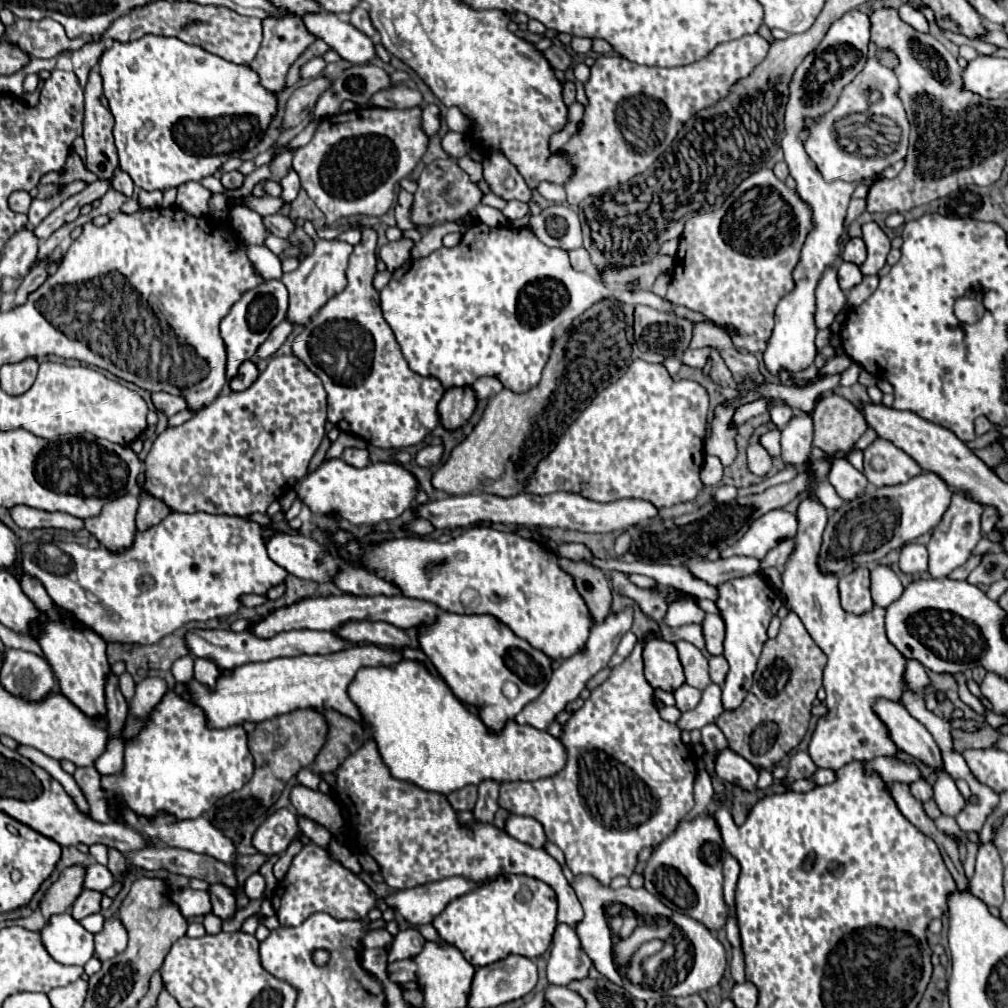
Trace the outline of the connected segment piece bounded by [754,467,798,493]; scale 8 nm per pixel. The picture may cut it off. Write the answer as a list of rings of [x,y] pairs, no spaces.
[[[784,467],[776,475],[768,477],[764,482],[760,484],[754,485],[754,493],[761,493],[771,486],[791,481],[797,476],[797,474],[798,471],[795,469],[795,467]]]

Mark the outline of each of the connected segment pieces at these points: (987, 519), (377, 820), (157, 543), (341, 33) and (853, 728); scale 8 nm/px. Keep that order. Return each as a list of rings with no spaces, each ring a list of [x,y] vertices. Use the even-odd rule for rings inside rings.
[[[985,507],[983,521],[981,521],[983,533],[989,533],[989,531],[995,527],[995,523],[997,523],[997,521],[999,521],[999,513],[997,513],[997,509],[993,509],[993,507]]]
[[[367,737],[365,745],[357,753],[349,755],[339,765],[337,797],[351,815],[349,821],[357,845],[381,865],[381,875],[393,889],[403,891],[453,875],[483,881],[497,875],[525,873],[527,877],[545,881],[557,893],[559,923],[575,929],[577,921],[583,917],[581,903],[565,879],[561,865],[545,849],[533,849],[491,823],[469,823],[467,827],[461,827],[445,795],[423,791],[413,783],[395,779],[371,737]]]
[[[169,513],[159,525],[137,533],[131,549],[123,553],[109,553],[107,549],[87,549],[77,543],[27,543],[21,547],[21,565],[35,575],[67,613],[81,619],[107,641],[153,645],[165,635],[173,633],[187,621],[209,621],[235,615],[241,605],[241,595],[265,595],[271,587],[285,581],[289,573],[273,565],[267,555],[265,541],[279,533],[255,521],[229,515],[209,513]]]
[[[329,11],[305,13],[301,21],[313,37],[325,41],[333,51],[337,51],[349,63],[363,65],[375,57],[373,41],[365,33],[357,31],[351,23],[341,21],[335,13]]]
[[[815,487],[797,507],[799,531],[795,535],[795,553],[785,563],[783,595],[787,607],[799,615],[813,641],[827,655],[823,671],[823,687],[827,691],[829,713],[817,721],[815,733],[809,743],[809,755],[823,769],[841,769],[849,761],[865,761],[873,757],[897,757],[897,745],[889,737],[885,723],[873,713],[873,705],[879,699],[901,703],[901,689],[905,689],[905,657],[889,645],[885,637],[885,609],[873,607],[865,615],[845,613],[839,605],[837,577],[823,575],[817,567],[817,553],[821,535],[827,525],[827,509],[817,501]]]

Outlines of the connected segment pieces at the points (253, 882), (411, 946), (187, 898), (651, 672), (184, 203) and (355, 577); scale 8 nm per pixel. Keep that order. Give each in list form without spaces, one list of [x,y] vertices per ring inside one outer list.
[[[253,873],[245,881],[245,895],[249,899],[259,899],[265,891],[265,877],[261,873]]]
[[[415,927],[399,931],[393,945],[389,947],[389,963],[415,957],[417,953],[421,953],[421,945],[425,945],[425,939]]]
[[[187,887],[187,889],[177,889],[177,891],[169,893],[169,897],[179,905],[181,913],[187,919],[205,917],[211,913],[211,901],[209,901],[207,891],[195,891],[195,889]]]
[[[661,639],[647,641],[647,645],[643,647],[643,663],[645,663],[645,679],[653,689],[673,693],[685,683],[677,649],[669,641]]]
[[[187,181],[185,185],[177,187],[177,201],[175,205],[191,215],[205,215],[207,213],[207,199],[211,197],[211,191],[207,191],[197,181]]]
[[[355,567],[355,569],[345,569],[335,577],[335,585],[353,595],[399,595],[401,589],[397,585],[389,585],[389,581],[381,581],[381,577]]]

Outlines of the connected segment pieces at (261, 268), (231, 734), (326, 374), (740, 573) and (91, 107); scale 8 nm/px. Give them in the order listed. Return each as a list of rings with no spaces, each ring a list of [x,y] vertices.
[[[247,245],[245,247],[251,263],[255,265],[255,269],[261,273],[261,277],[265,281],[271,279],[281,279],[281,261],[279,257],[275,257],[267,247],[257,247],[257,245]]]
[[[169,693],[169,697],[157,705],[157,713],[153,713],[153,727],[145,729],[133,745],[125,745],[123,773],[107,779],[101,777],[101,783],[109,793],[119,793],[135,813],[141,813],[141,817],[153,817],[153,813],[173,813],[179,821],[187,821],[189,817],[201,817],[219,797],[241,789],[253,777],[253,769],[255,765],[247,749],[247,733],[241,725],[233,725],[229,729],[205,729],[201,709],[193,709],[193,705],[185,705],[181,697]]]
[[[361,229],[361,233],[363,237],[349,257],[347,289],[329,299],[329,303],[303,327],[301,335],[293,341],[293,353],[321,377],[327,391],[327,417],[337,429],[353,433],[369,445],[399,451],[421,443],[437,427],[437,403],[443,397],[443,387],[437,379],[421,377],[409,369],[391,327],[381,315],[379,291],[373,287],[373,277],[377,273],[377,233],[373,229]]]
[[[729,557],[729,559],[717,559],[717,561],[707,561],[707,559],[691,559],[687,567],[707,581],[709,585],[721,585],[725,581],[737,579],[737,577],[747,577],[753,573],[763,573],[761,561],[755,557]]]
[[[91,71],[85,87],[85,121],[83,139],[87,147],[85,167],[97,175],[97,179],[111,179],[117,167],[117,149],[113,143],[113,115],[101,105],[101,75]]]

